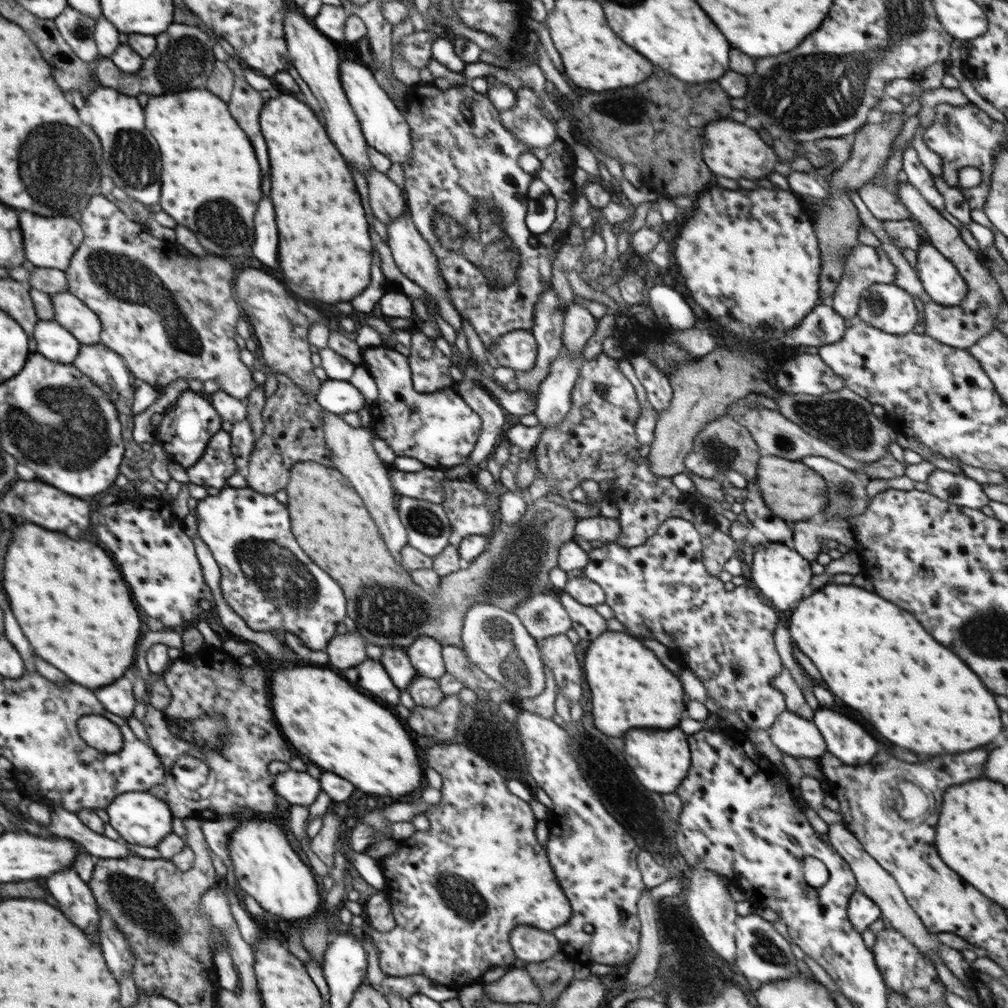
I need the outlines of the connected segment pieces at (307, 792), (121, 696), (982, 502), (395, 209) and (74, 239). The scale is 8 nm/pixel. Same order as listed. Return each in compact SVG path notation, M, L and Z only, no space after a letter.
M288 770L275 776L273 788L280 797L291 805L309 807L321 791L319 780L313 778L307 771Z
M122 678L118 680L118 684L110 684L106 688L100 688L96 694L102 700L102 706L112 714L121 716L128 720L135 709L134 692L132 692L132 684L130 680Z
M934 470L927 479L929 494L942 501L957 503L961 506L980 509L989 505L990 498L986 496L982 485L968 478L963 472L946 472Z
M371 166L364 176L367 180L372 212L380 222L388 225L397 216L408 212L404 190L388 175Z
M22 212L21 228L26 248L26 260L38 268L65 271L74 256L73 252L84 238L80 221L75 218L44 218L32 212Z

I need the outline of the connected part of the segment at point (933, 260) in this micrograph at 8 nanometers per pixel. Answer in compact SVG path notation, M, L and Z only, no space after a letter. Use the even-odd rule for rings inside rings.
M924 237L917 253L917 273L932 303L941 308L961 304L969 288L956 266Z

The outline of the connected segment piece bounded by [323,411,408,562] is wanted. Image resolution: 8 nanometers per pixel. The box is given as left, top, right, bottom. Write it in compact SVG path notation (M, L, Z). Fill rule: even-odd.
M323 412L323 429L327 447L332 453L332 468L342 472L352 486L358 490L358 494L362 496L362 500L366 500L366 508L372 514L372 520L376 522L378 530L382 532L382 538L390 550L390 554L394 556L396 562L403 562L401 550L408 544L406 530L400 522L398 509L395 504L395 491L390 483L388 476L387 464L382 463L376 454L373 441L373 433L362 427L352 427L348 425L338 415Z

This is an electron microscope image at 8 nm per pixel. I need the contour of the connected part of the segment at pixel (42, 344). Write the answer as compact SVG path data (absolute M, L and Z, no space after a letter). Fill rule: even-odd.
M54 319L39 321L33 335L38 345L36 352L50 360L72 365L79 356L81 341Z

